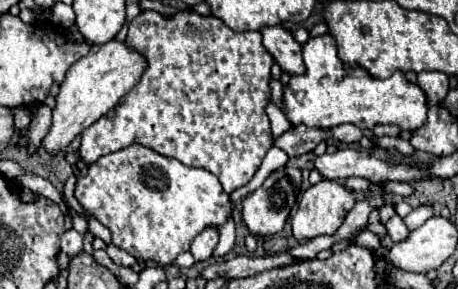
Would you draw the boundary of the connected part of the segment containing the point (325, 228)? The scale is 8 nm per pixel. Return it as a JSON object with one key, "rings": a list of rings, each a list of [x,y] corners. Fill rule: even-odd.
{"rings":[[[322,179],[304,191],[298,203],[298,211],[292,217],[294,237],[302,241],[336,233],[354,203],[356,199],[344,185]]]}

